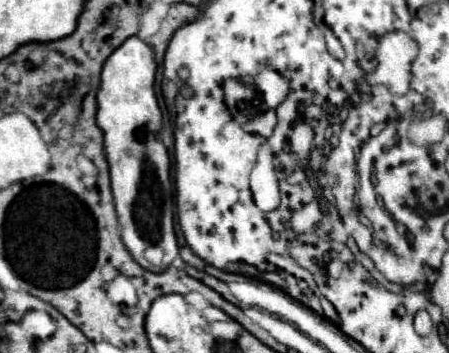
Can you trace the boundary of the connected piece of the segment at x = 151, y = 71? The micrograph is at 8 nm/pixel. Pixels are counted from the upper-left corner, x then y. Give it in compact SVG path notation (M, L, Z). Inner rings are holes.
M138 37L126 39L104 63L102 81L98 89L98 113L96 123L104 131L104 151L110 165L110 181L112 193L118 213L118 223L122 227L122 241L136 263L140 263L148 271L164 271L176 257L178 257L178 243L174 235L174 221L172 221L172 185L170 185L170 159L166 145L162 143L160 129L162 129L162 111L158 107L154 95L154 79L156 79L156 61L154 51L148 43ZM150 245L160 245L164 249L164 259L158 267L144 259L144 251Z

